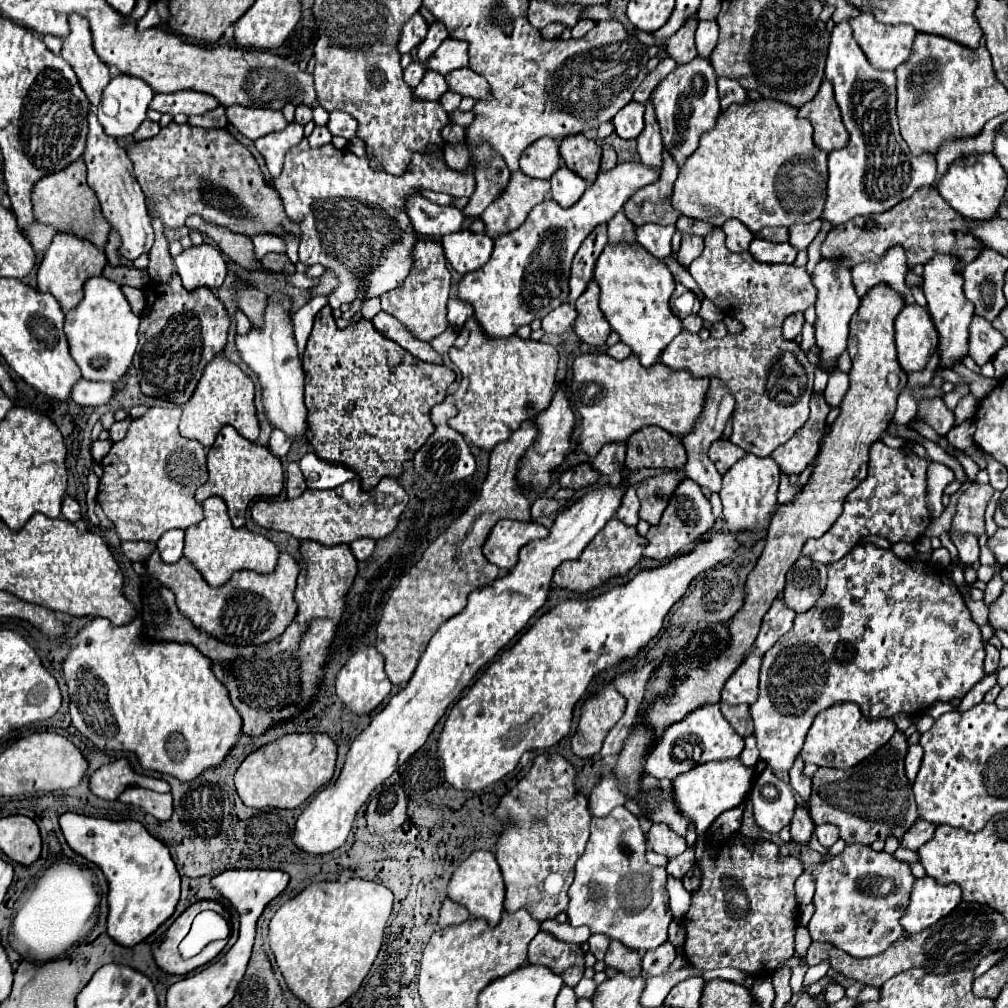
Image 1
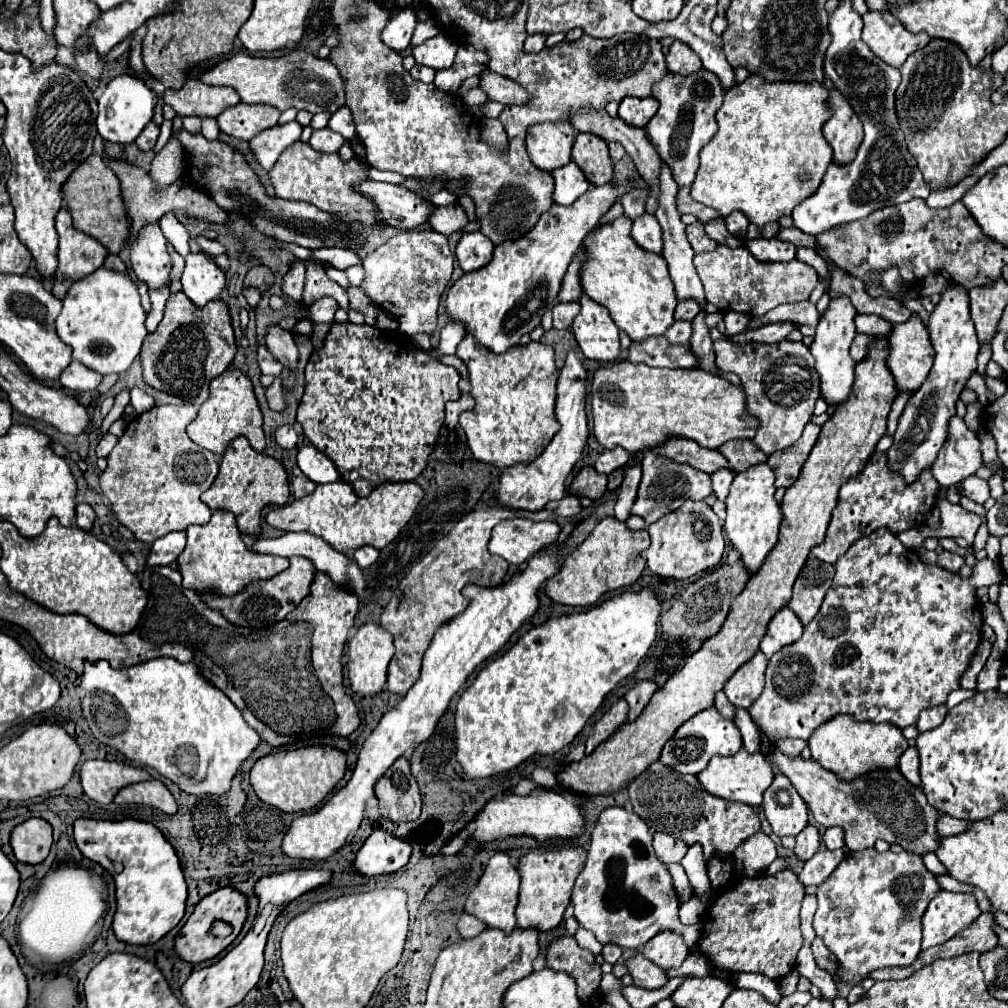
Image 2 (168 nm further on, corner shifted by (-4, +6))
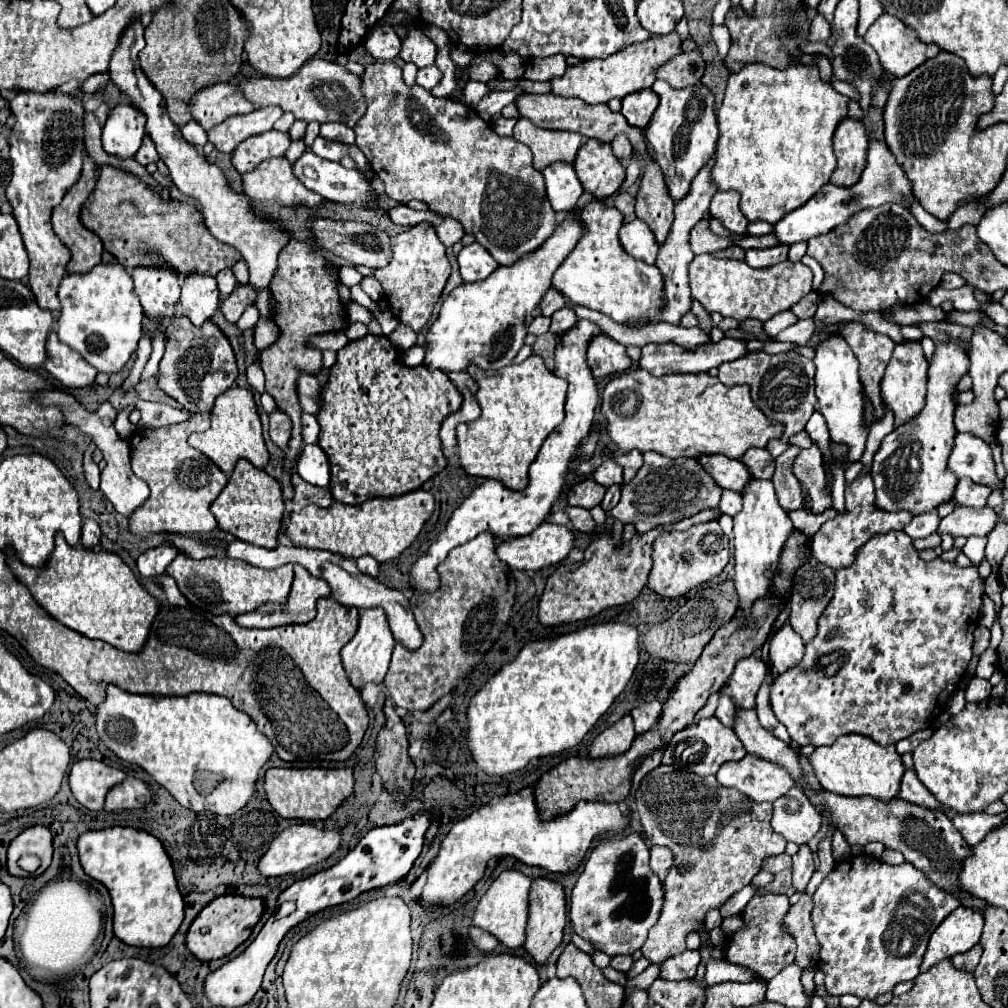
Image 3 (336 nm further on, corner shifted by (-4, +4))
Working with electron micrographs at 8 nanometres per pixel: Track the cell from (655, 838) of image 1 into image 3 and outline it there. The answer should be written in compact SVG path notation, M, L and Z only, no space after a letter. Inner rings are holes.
M654 845L650 853L652 853L650 867L664 881L666 879L666 871L670 871L670 867L674 863L674 855L672 855L672 851L668 847L658 847L658 845Z

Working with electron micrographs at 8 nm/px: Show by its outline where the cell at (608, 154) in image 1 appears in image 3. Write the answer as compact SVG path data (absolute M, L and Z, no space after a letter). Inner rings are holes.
M618 135L610 145L612 145L612 151L614 151L614 155L616 155L618 159L628 159L628 157L632 157L632 145L630 145L630 141L628 141L624 135Z

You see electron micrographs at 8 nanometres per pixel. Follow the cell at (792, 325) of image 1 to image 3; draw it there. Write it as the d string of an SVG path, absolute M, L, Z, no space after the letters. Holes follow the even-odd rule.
M724 337L718 343L706 343L706 347L694 347L694 351L686 351L686 347L678 347L674 343L660 343L660 345L646 345L642 347L640 367L646 369L652 375L668 375L668 373L704 373L712 367L722 365L724 361L734 361L738 357L744 357L748 353L744 339L732 339Z

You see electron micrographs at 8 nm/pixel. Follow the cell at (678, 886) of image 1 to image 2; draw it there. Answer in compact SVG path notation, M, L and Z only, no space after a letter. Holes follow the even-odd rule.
M696 897L690 899L690 903L680 905L680 921L682 921L682 925L694 925L694 923L702 921L704 911L706 911L704 903L700 903Z

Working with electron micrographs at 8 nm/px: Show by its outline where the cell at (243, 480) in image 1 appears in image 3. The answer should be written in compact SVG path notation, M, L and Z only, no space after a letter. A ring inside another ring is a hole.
M238 459L232 475L228 477L228 485L214 499L210 511L216 515L218 527L222 531L228 531L252 545L274 549L276 535L280 529L280 519L284 515L284 499L282 499L280 483L264 469L250 465L250 461L246 459Z

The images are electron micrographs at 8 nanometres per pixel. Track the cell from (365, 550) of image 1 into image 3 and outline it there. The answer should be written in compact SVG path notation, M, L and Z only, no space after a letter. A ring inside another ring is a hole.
M364 555L364 557L360 557L358 561L358 569L362 571L362 573L366 573L366 575L372 575L372 577L376 577L378 575L378 561L374 559L374 557L370 557L370 555Z

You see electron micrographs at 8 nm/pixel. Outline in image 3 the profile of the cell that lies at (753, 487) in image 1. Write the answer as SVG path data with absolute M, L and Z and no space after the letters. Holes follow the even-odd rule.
M752 477L750 483L746 483L746 487L742 489L742 499L744 507L738 515L734 515L734 585L740 595L740 609L748 613L750 605L768 593L770 579L778 567L778 557L794 525L788 513L778 507L778 499L774 495L774 485L770 479Z

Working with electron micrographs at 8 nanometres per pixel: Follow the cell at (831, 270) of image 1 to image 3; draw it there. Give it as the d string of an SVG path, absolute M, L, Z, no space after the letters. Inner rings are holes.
M834 333L822 339L814 347L814 365L816 365L816 411L820 411L830 429L830 439L836 443L848 445L848 461L858 461L864 451L868 427L862 411L862 383L858 377L858 359L850 351L850 345L842 335Z

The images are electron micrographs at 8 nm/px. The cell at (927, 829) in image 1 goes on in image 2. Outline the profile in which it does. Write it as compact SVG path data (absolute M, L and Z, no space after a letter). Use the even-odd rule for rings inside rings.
M942 815L942 817L938 819L938 833L940 833L942 837L950 837L950 835L964 833L968 827L970 827L968 821L954 819L954 817L950 817L950 815Z

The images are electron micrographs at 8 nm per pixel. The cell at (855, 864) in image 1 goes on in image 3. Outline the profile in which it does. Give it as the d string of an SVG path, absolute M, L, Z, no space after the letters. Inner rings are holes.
M870 855L840 861L816 889L812 909L812 923L816 939L820 941L820 969L826 973L826 991L838 997L850 993L862 999L874 999L880 993L890 993L900 981L916 979L932 931L958 905L958 899L940 887L934 887L934 883L930 883L930 879L926 879L926 875L912 863L904 861L902 865L888 865Z

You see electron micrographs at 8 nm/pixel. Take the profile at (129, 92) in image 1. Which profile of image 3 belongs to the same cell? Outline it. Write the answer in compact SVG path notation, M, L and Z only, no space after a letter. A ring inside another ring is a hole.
M118 103L110 109L102 129L104 151L118 157L134 157L146 133L146 115L132 103Z

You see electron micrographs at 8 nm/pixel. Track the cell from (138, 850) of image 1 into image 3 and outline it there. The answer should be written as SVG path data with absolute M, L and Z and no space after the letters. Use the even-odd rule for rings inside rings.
M134 827L86 831L78 839L84 871L104 883L114 905L114 935L134 947L164 947L184 919L184 899L178 889L172 861L160 839Z

